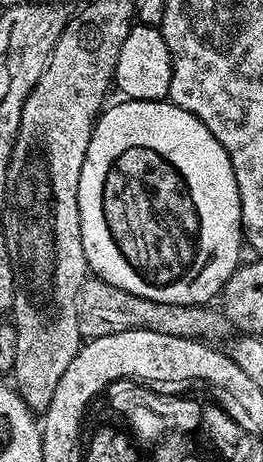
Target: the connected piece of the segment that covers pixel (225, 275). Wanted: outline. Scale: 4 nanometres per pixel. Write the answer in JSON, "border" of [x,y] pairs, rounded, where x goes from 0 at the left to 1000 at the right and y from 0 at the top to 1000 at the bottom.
{"border":[[[452,216],[441,229],[418,229],[411,227],[380,245],[376,258],[361,262],[293,407],[308,528],[323,537],[335,587],[357,600],[399,606],[475,632],[506,632],[506,641],[551,641],[551,649],[582,649],[612,658],[719,658],[722,662],[783,662],[814,656],[844,639],[852,615],[875,606],[886,589],[909,582],[905,545],[932,526],[901,381],[886,372],[886,355],[856,320],[840,320],[810,286],[795,286],[795,277],[779,277],[779,268],[749,260],[749,251],[703,242],[703,234],[665,227],[646,216],[612,221]]]}

